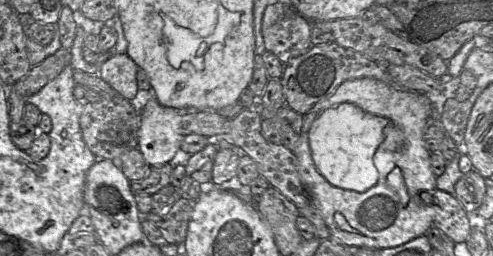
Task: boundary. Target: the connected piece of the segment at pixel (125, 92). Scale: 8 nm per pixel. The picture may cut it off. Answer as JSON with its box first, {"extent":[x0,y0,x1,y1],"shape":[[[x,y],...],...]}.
{"extent":[99,54,139,100],"shape":[[[116,54],[100,67],[99,76],[127,100],[134,100],[139,92],[138,66],[127,54]]]}

